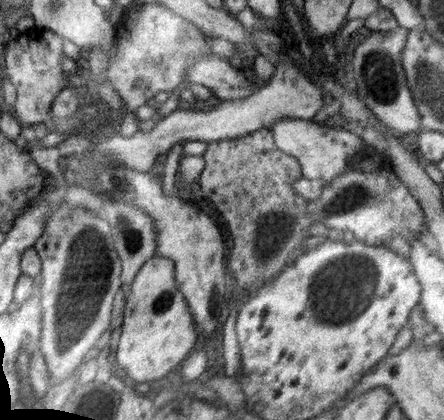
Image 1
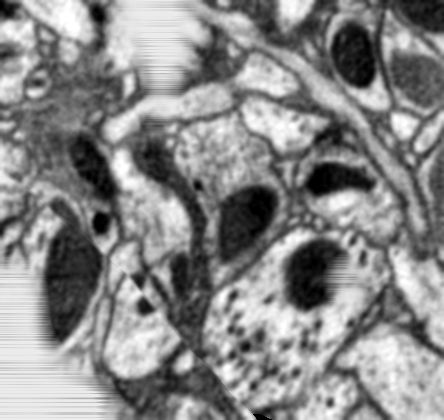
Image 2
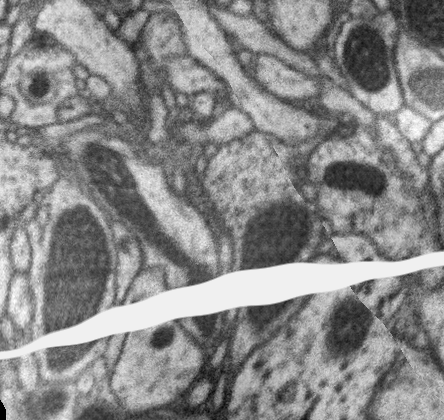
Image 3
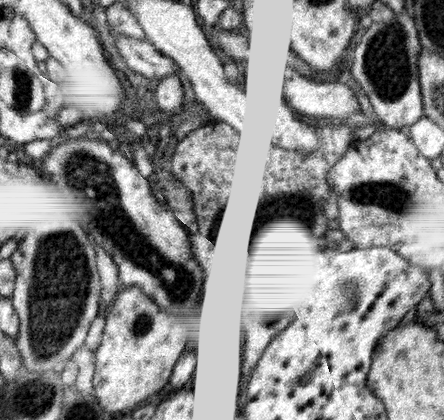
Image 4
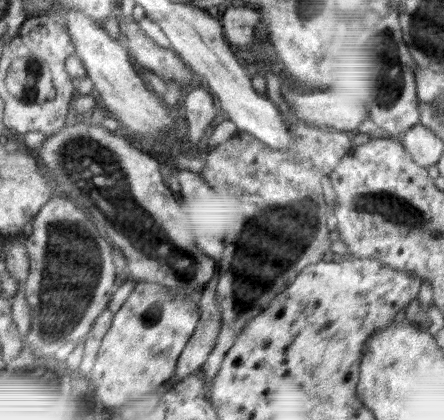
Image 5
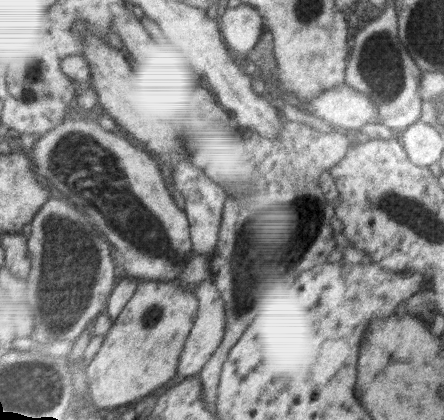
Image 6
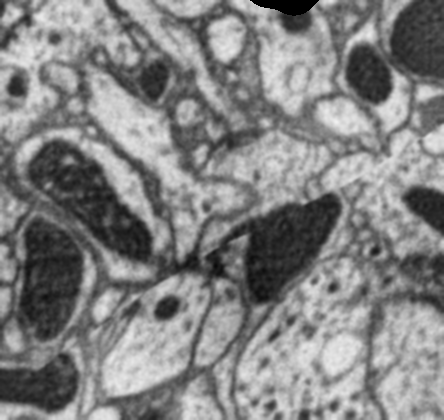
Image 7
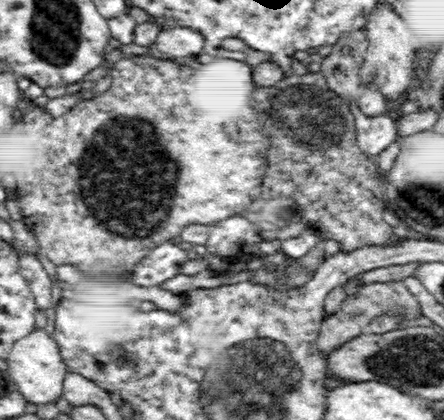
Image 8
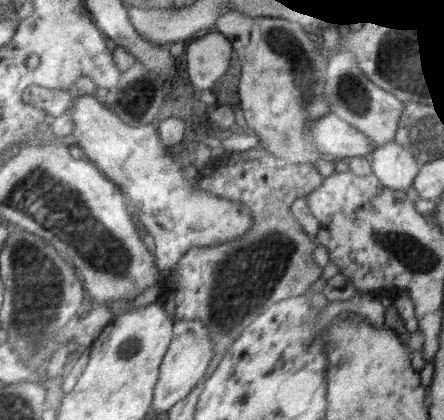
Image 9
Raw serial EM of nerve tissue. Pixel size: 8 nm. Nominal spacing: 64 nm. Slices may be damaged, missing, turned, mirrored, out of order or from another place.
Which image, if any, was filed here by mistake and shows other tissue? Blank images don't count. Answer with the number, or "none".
8

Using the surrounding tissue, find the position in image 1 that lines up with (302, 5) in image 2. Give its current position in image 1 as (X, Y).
(330, 22)

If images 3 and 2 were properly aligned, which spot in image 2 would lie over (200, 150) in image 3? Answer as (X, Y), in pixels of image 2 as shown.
(171, 121)

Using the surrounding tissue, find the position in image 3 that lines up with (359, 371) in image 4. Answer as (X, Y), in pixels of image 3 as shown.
(360, 404)

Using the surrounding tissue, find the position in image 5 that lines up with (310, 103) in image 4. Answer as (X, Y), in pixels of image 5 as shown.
(305, 113)

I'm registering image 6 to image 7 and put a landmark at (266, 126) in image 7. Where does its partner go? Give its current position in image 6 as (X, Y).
(280, 117)

